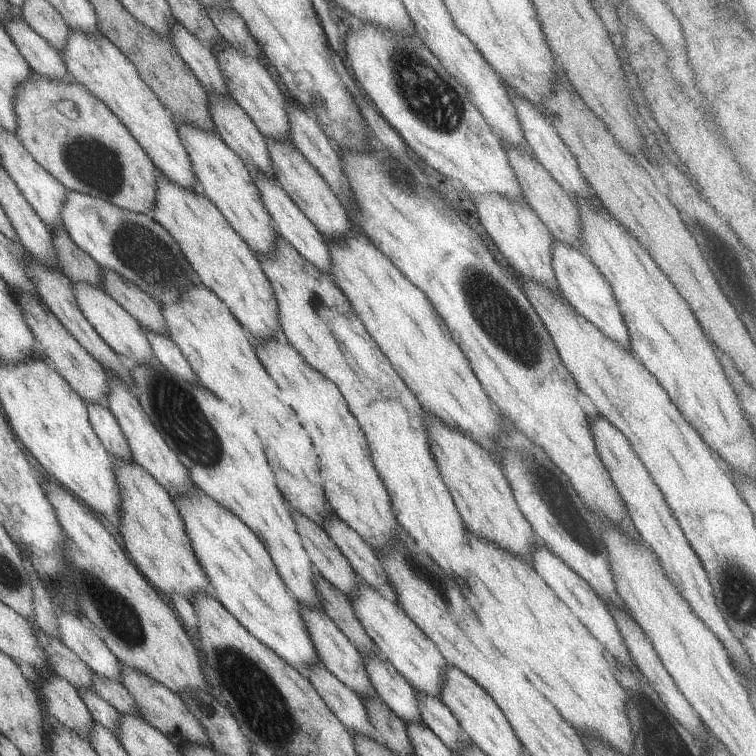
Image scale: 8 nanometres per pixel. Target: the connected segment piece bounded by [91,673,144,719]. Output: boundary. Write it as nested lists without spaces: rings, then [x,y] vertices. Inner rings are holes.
[[[96,673],[93,676],[93,691],[98,693],[106,702],[109,702],[119,713],[137,715],[141,717],[141,712],[136,706],[136,701],[129,695],[126,687],[119,681],[106,679]]]

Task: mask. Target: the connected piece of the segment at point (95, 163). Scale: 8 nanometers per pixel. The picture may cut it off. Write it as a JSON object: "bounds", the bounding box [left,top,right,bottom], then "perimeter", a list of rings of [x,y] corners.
{"bounds":[15,73,157,213],"perimeter":[[[38,73],[18,86],[15,94],[15,133],[35,161],[69,191],[81,192],[127,211],[146,213],[153,208],[157,172],[152,159],[109,108],[87,88],[74,81],[49,79]]]}

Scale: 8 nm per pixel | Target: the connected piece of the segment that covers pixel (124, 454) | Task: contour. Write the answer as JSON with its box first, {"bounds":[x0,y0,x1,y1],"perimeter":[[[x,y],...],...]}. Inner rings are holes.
{"bounds":[86,402,132,462],"perimeter":[[[86,402],[86,404],[90,424],[104,448],[114,459],[124,459],[125,462],[132,461],[124,433],[120,430],[118,421],[106,404],[104,402]]]}

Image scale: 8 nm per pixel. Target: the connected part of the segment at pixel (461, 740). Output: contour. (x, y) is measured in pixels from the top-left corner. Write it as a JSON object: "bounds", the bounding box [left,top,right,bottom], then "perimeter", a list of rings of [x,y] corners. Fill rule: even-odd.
{"bounds":[416,692,470,752],"perimeter":[[[416,692],[421,720],[453,752],[463,751],[470,740],[464,735],[452,711],[438,698]]]}

